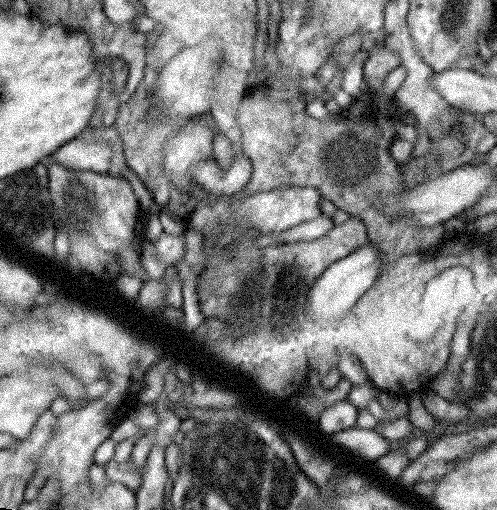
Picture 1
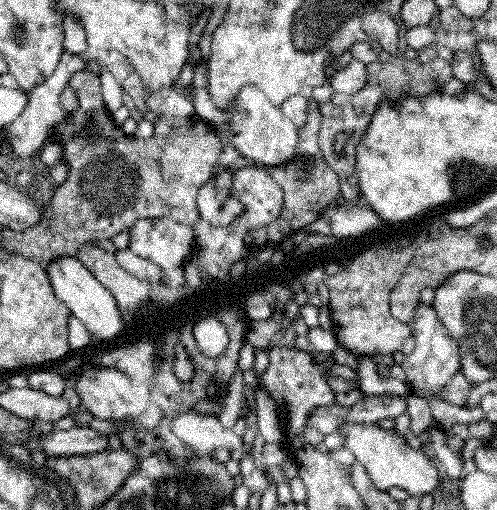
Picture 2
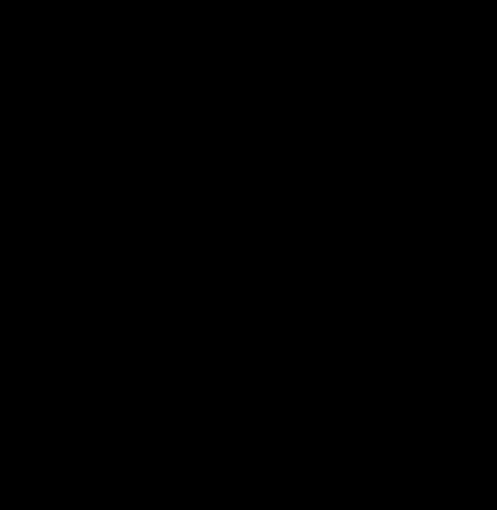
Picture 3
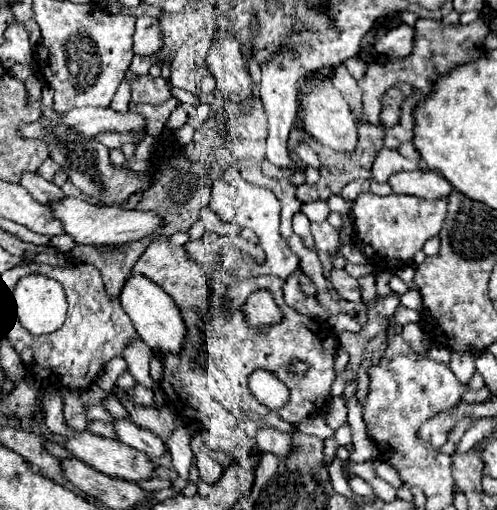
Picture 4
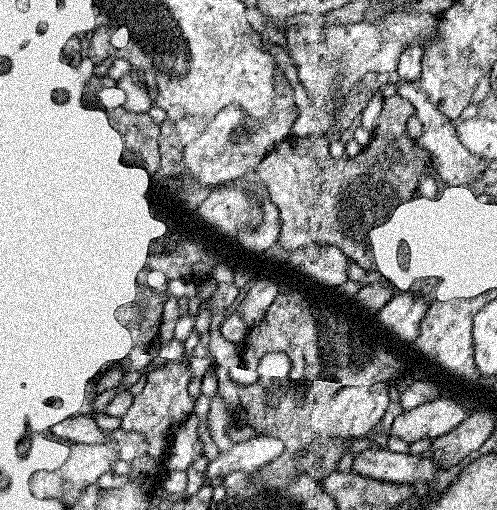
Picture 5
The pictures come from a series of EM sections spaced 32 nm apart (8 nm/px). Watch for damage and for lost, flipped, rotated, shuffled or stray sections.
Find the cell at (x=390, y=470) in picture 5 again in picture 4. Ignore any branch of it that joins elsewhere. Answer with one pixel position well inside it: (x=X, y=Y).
(x=184, y=509)

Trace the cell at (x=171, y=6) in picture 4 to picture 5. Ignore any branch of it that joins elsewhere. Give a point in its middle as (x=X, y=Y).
(x=347, y=15)

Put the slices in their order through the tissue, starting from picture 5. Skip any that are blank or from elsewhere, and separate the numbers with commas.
5, 2, 1, 4

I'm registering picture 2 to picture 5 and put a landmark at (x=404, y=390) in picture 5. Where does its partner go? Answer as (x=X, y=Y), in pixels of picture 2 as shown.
(x=61, y=379)

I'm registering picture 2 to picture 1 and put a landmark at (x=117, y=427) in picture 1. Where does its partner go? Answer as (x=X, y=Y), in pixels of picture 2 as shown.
(x=292, y=466)

